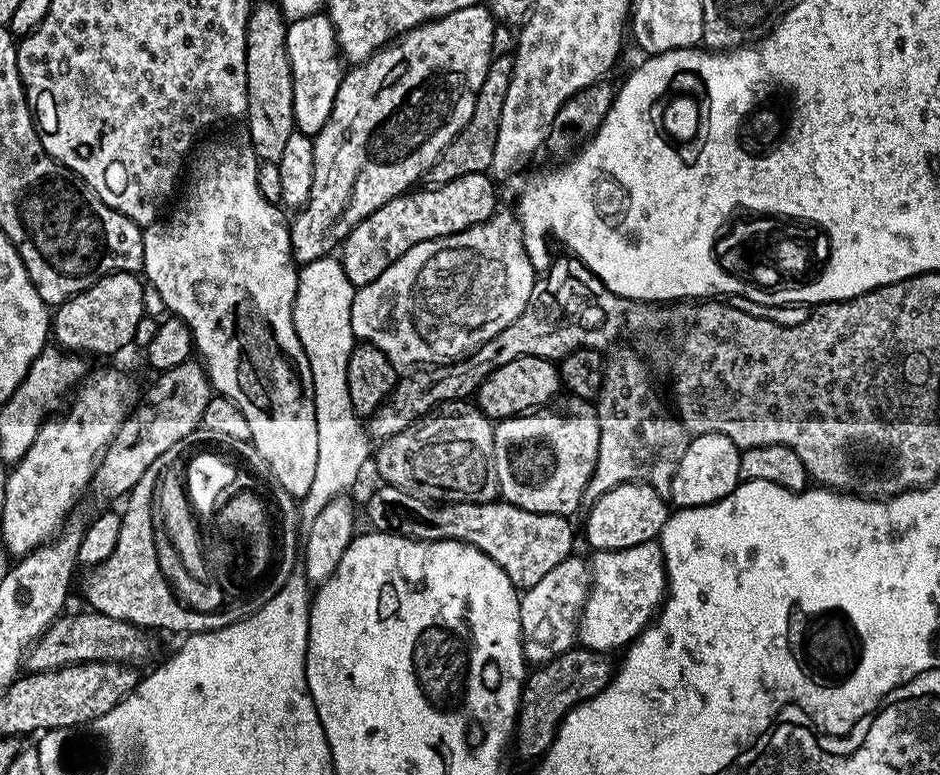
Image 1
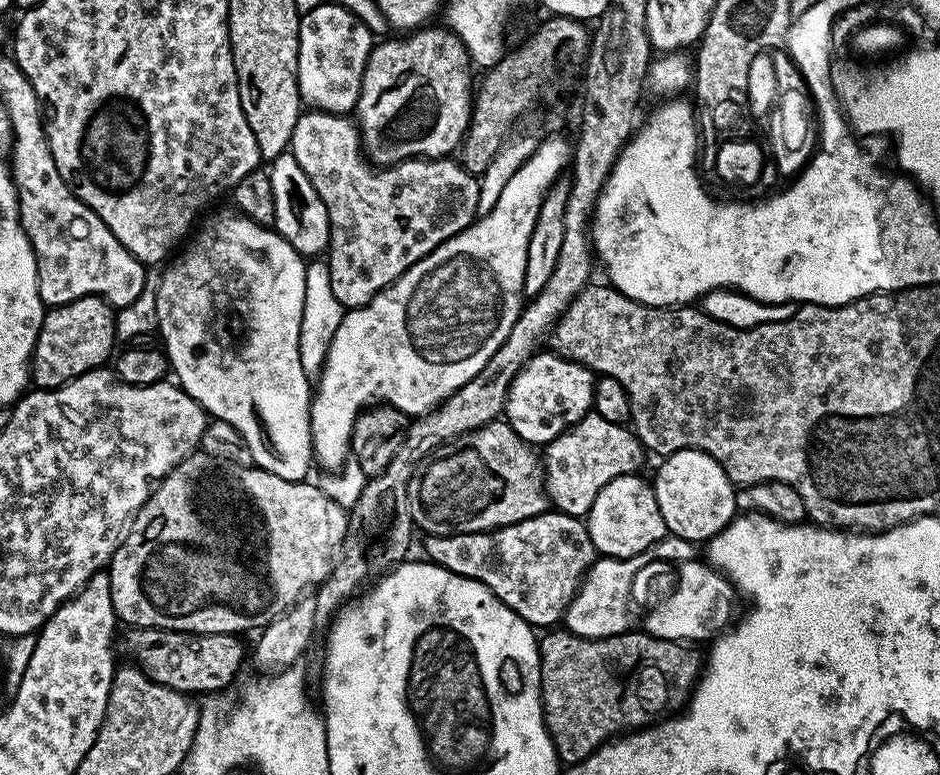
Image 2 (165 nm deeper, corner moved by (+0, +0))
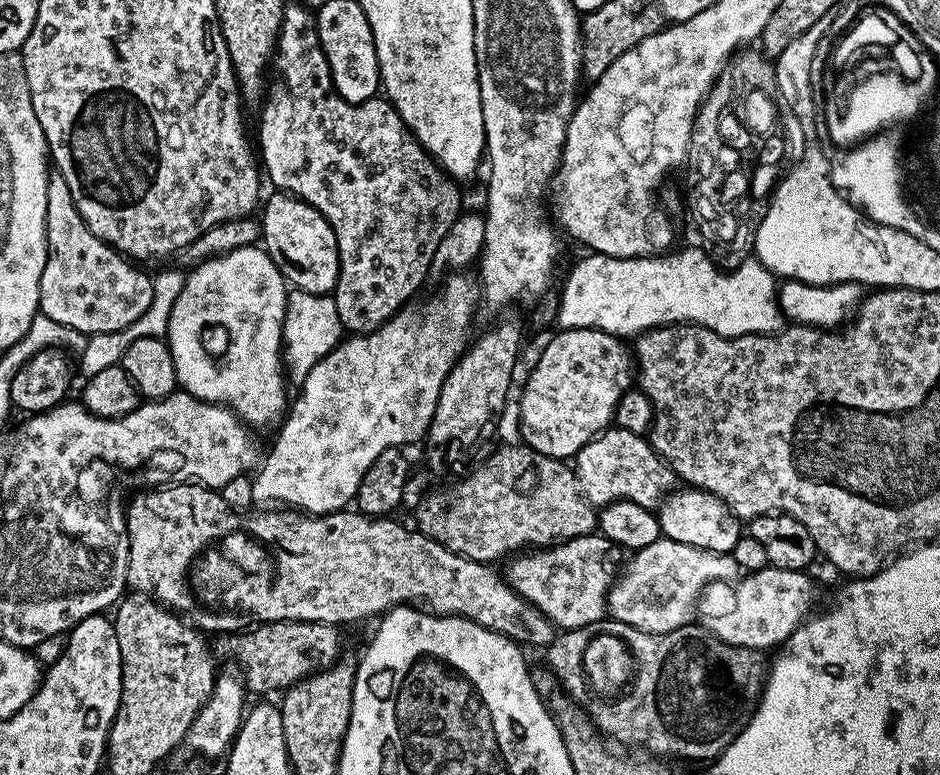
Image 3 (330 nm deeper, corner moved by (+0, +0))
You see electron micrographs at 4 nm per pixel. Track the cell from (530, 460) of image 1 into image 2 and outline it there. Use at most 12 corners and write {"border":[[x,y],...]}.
{"border":[[592,410],[543,449],[551,507],[587,517],[599,491],[639,473],[631,427]]}

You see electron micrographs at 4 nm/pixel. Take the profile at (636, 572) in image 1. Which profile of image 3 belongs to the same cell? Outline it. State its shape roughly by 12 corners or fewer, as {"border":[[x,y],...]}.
{"border":[[763,567],[704,587],[698,620],[776,650],[809,619],[809,573]]}

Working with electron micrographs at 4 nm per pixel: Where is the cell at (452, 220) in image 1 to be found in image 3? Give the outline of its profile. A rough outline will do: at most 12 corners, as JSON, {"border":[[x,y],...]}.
{"border":[[285,3],[258,156],[330,222],[349,333],[429,279],[457,181],[338,95]]}

